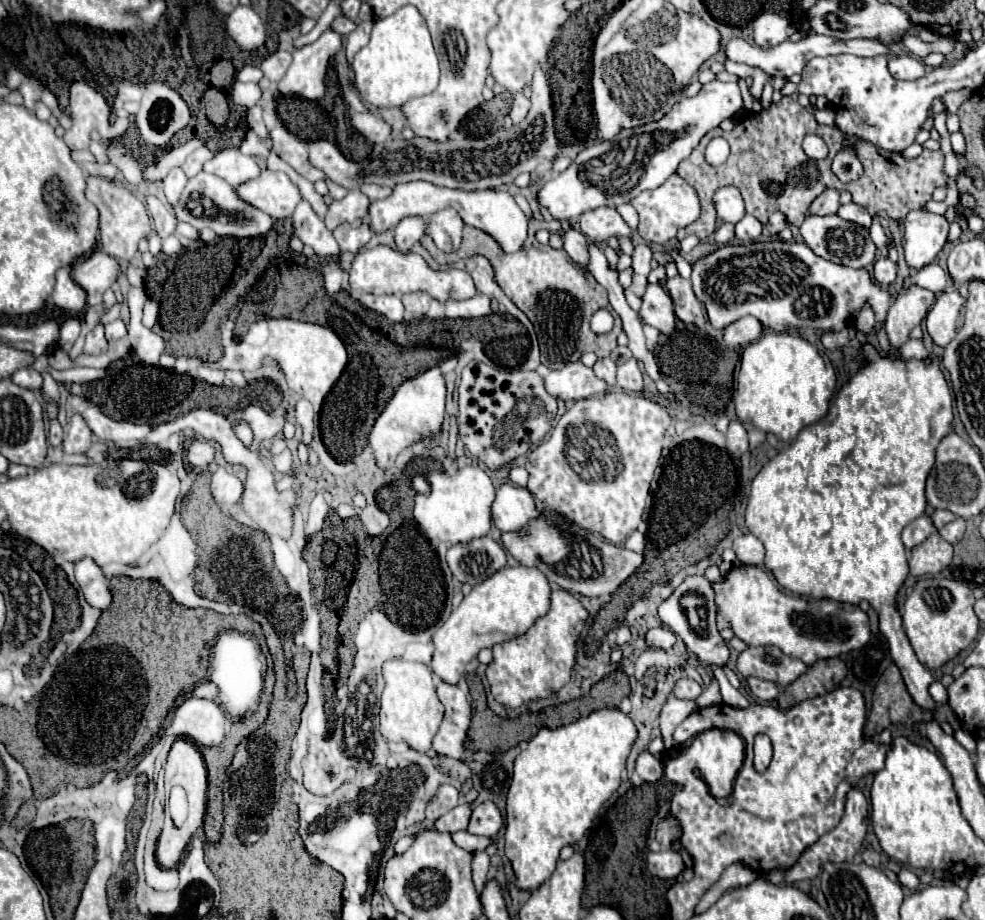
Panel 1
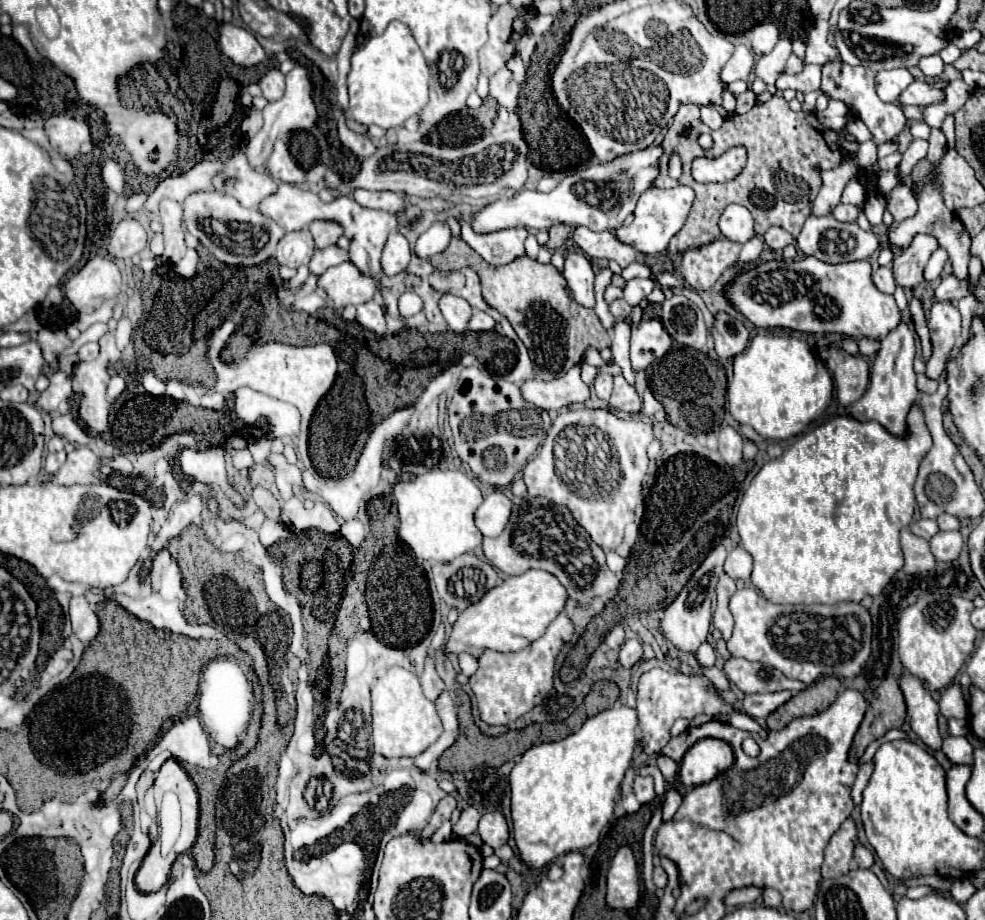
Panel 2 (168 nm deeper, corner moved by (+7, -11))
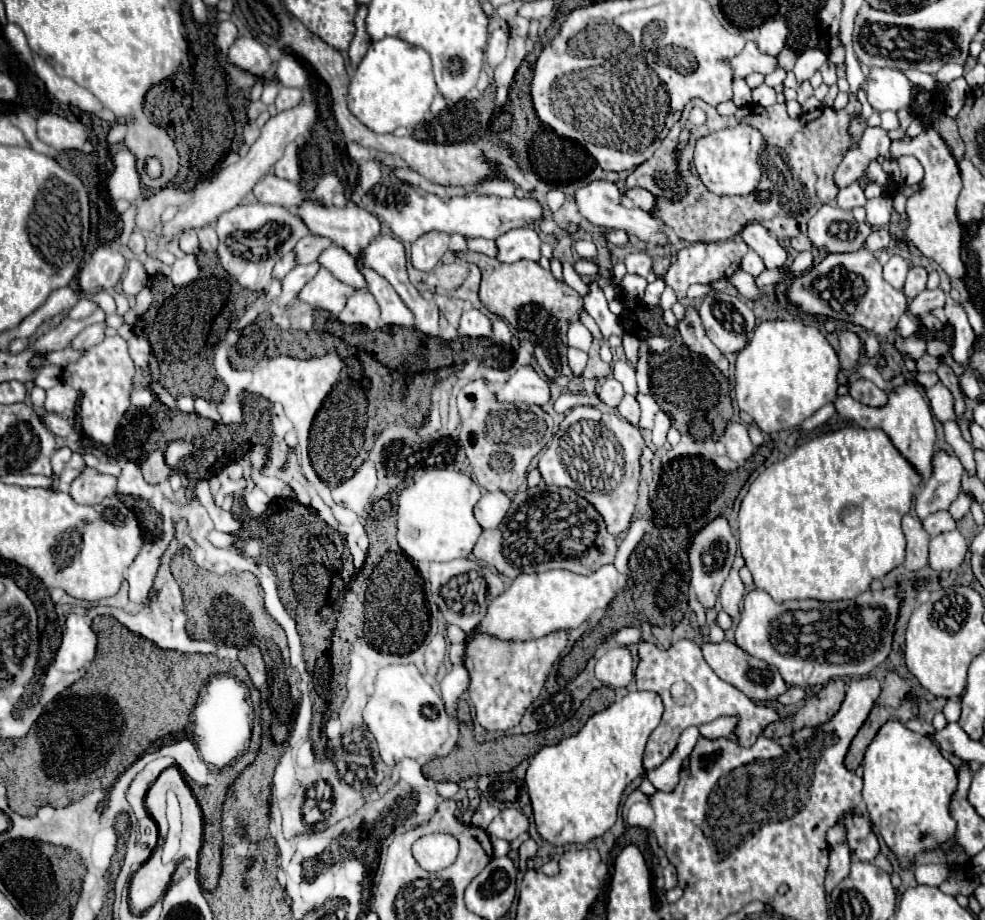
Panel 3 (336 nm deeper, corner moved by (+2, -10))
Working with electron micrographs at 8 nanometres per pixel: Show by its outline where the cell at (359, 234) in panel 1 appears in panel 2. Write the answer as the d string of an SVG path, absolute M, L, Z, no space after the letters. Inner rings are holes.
M330 245L322 251L316 251L308 263L308 269L310 269L310 275L322 275L328 267L334 267L342 261L348 259L348 253L346 249L340 249L336 245Z

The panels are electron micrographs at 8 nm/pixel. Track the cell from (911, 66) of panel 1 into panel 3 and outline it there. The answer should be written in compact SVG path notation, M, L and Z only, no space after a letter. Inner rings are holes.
M871 68L867 82L867 100L877 112L911 108L913 84L901 70Z

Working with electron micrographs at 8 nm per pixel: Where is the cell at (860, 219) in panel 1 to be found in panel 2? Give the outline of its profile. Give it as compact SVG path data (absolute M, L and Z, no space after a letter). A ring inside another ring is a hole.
M840 203L832 213L834 213L834 217L836 217L838 221L848 221L848 223L852 223L852 221L856 221L860 209L854 207L854 205L844 205L844 203Z

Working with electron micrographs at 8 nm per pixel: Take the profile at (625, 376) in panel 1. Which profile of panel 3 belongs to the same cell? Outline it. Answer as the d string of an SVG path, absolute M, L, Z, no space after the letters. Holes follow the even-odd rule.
M625 394L623 400L621 400L621 404L617 406L617 410L619 410L619 414L625 416L631 424L637 424L637 422L639 422L639 404L637 404L635 396Z

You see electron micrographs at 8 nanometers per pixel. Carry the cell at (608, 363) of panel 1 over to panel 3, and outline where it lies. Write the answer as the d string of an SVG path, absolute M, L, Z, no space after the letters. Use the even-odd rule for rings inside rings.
M607 376L601 384L601 390L599 390L599 398L607 404L607 406L617 406L619 400L623 398L623 386L621 382L617 382L613 376Z

